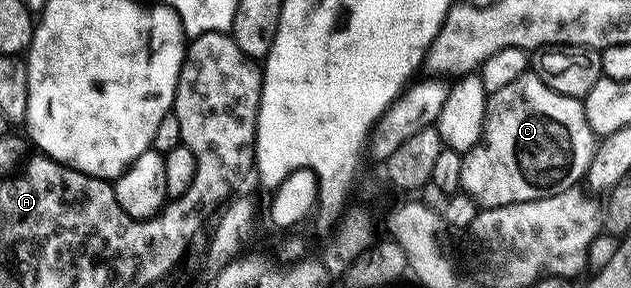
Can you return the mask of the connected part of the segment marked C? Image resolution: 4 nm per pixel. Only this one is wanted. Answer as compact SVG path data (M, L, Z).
M527 72L516 76L510 84L504 84L504 88L493 91L487 97L482 138L465 151L462 159L461 189L482 208L556 196L556 192L577 186L587 177L595 145L596 135L592 128L588 128L581 101L552 92L544 80Z

